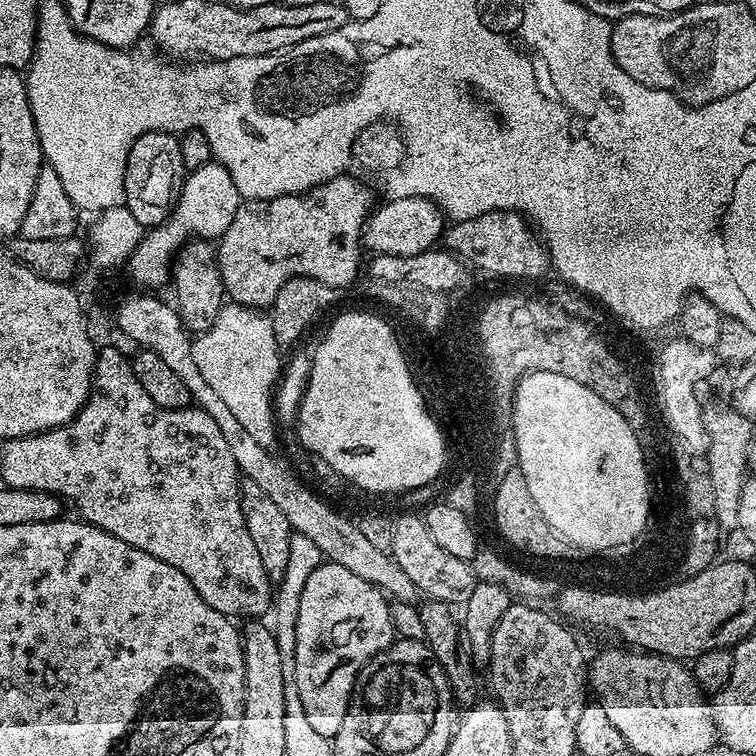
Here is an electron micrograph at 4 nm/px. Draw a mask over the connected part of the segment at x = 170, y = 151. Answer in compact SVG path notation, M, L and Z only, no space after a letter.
M143 132L142 135L130 146L130 154L124 171L124 202L125 208L138 218L138 222L145 230L157 228L168 219L176 202L181 184L184 183L186 169L182 162L182 150L180 141L171 132Z

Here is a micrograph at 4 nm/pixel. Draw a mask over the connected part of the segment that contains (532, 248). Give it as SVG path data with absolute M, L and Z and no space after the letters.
M483 212L469 220L449 223L444 229L442 244L457 260L468 266L473 264L480 272L489 272L492 278L540 276L550 268L545 245L518 212Z

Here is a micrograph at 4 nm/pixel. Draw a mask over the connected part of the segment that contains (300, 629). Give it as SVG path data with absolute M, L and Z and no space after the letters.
M322 562L314 570L314 574L310 574L310 578L306 578L306 586L302 589L300 601L298 602L298 622L296 623L296 666L294 675L296 675L296 696L300 699L300 712L311 723L313 730L317 734L326 737L333 737L338 734L338 729L342 727L342 718L346 718L346 710L348 703L352 697L352 691L356 689L356 679L359 678L361 670L364 669L368 661L379 656L381 652L385 652L387 648L397 639L398 633L395 625L392 624L392 609L390 600L385 593L379 588L375 588L370 582L366 582L366 578L358 578L358 574L353 574L351 570L346 570L346 566L338 566L331 562Z

